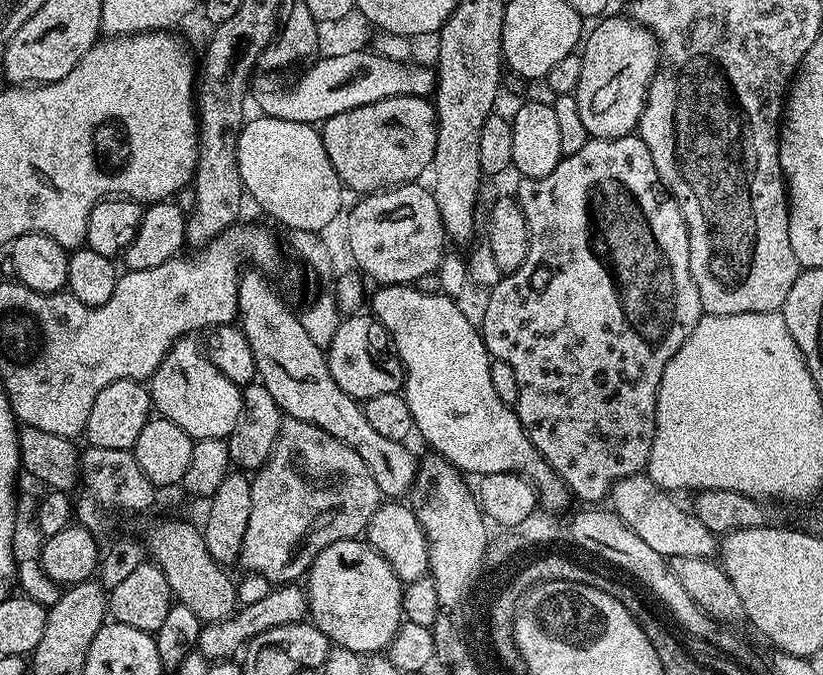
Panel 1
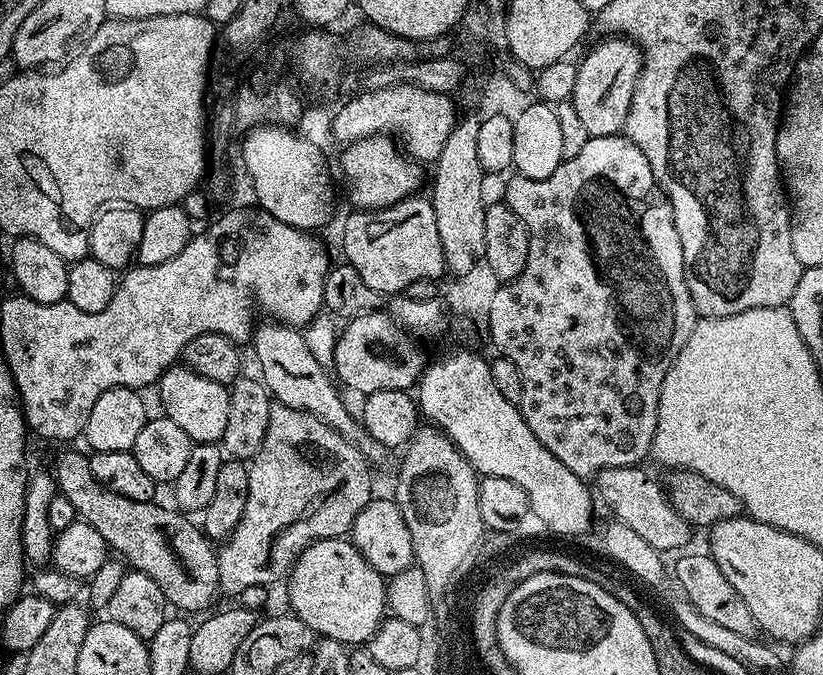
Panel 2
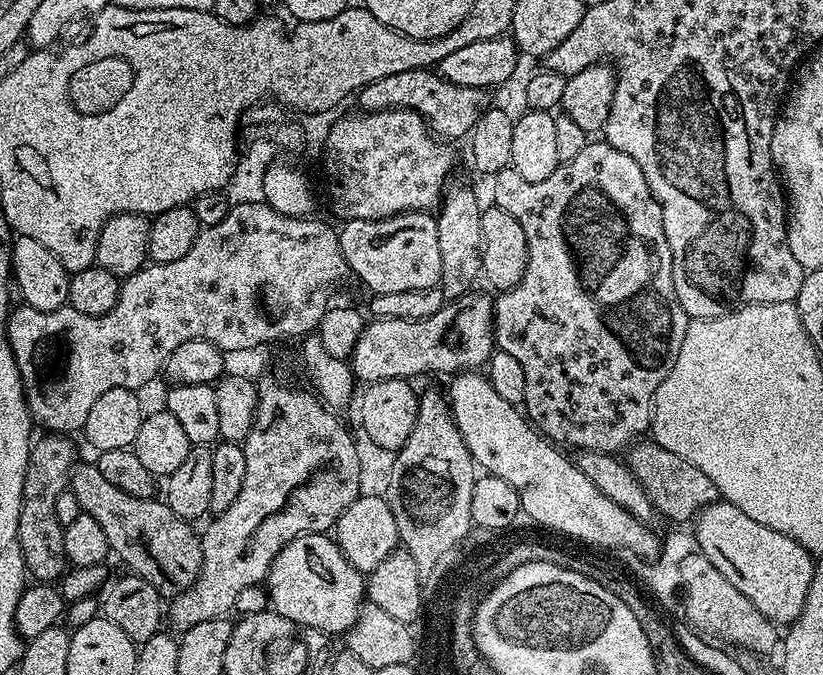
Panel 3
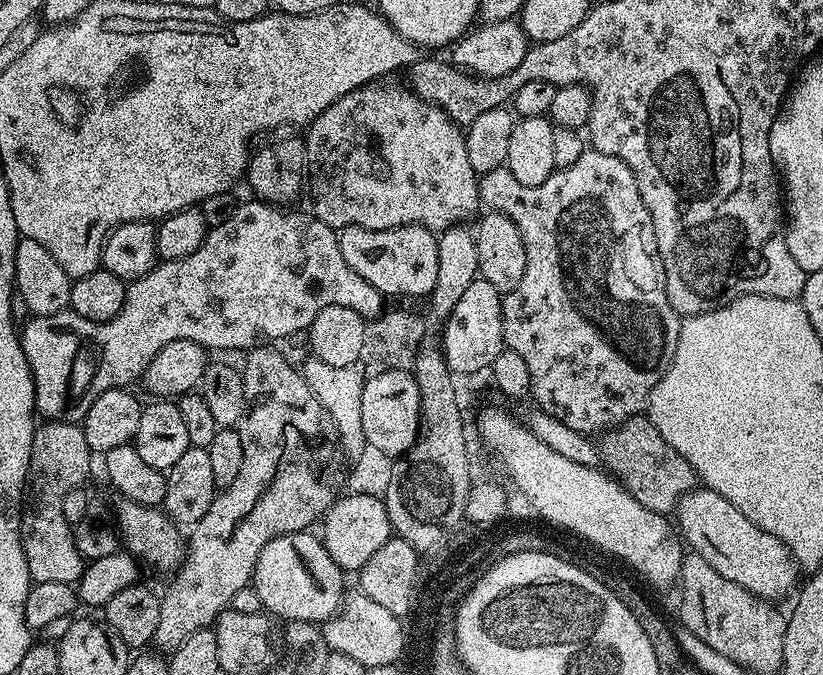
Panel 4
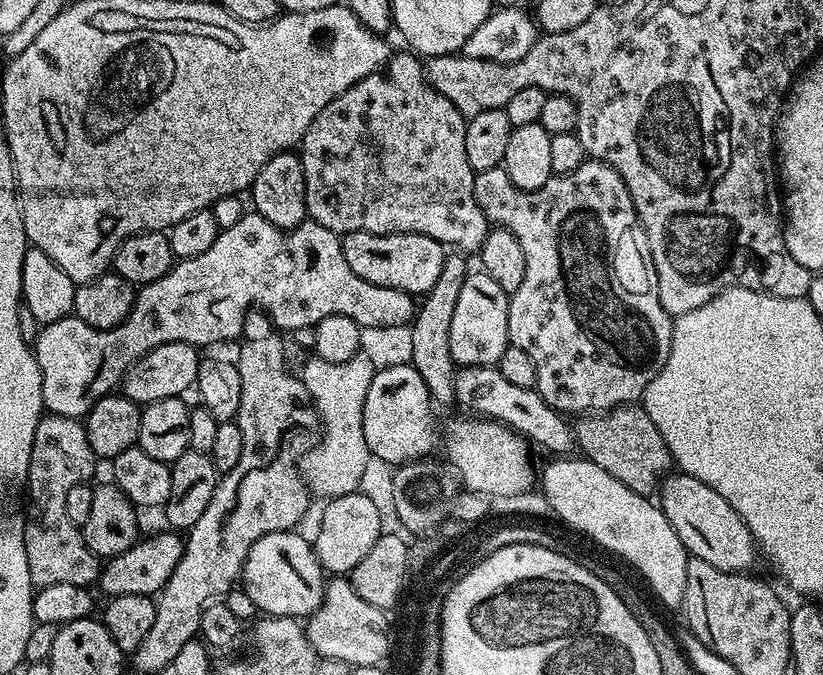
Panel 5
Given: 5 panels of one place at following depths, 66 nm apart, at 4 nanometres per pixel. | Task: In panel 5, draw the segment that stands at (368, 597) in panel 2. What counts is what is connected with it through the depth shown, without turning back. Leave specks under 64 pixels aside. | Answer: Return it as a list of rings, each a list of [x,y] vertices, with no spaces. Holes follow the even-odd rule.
[[[285,526],[282,528],[271,528],[270,530],[264,530],[262,534],[256,534],[254,538],[250,540],[243,555],[240,556],[240,561],[237,564],[236,571],[234,573],[234,584],[239,592],[246,594],[246,598],[250,598],[250,602],[254,602],[256,609],[262,612],[272,612],[276,616],[293,616],[299,617],[301,612],[304,612],[307,608],[311,607],[315,603],[318,597],[318,569],[312,562],[312,554],[309,545],[296,532],[291,532],[291,527]]]

